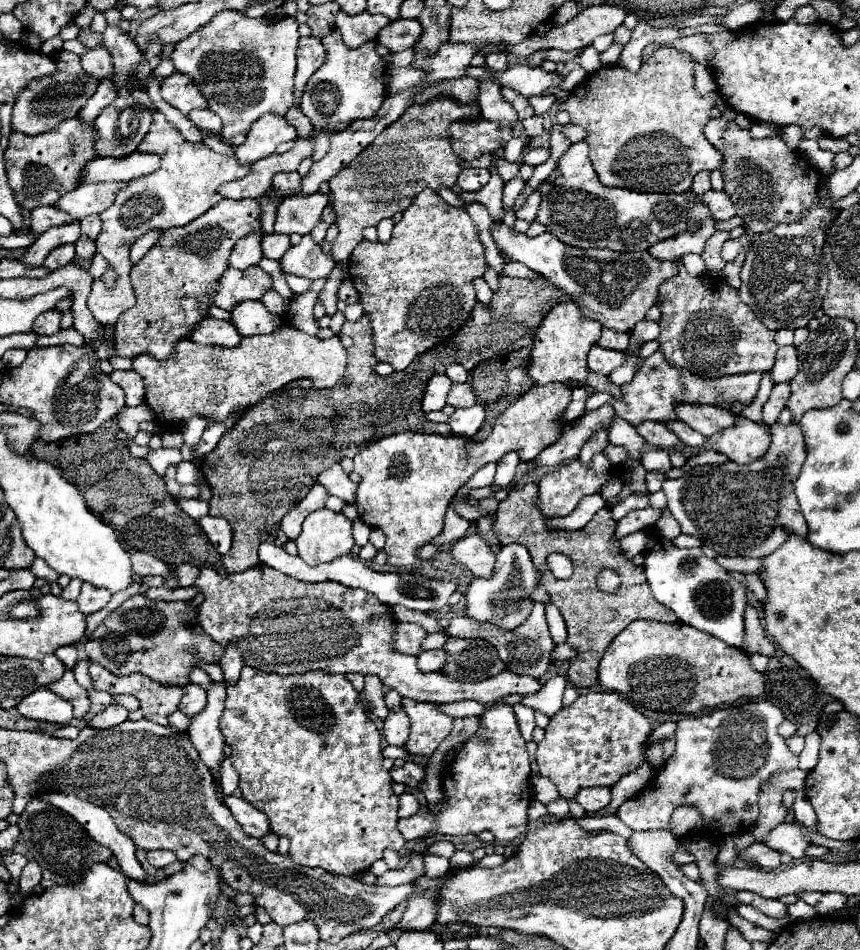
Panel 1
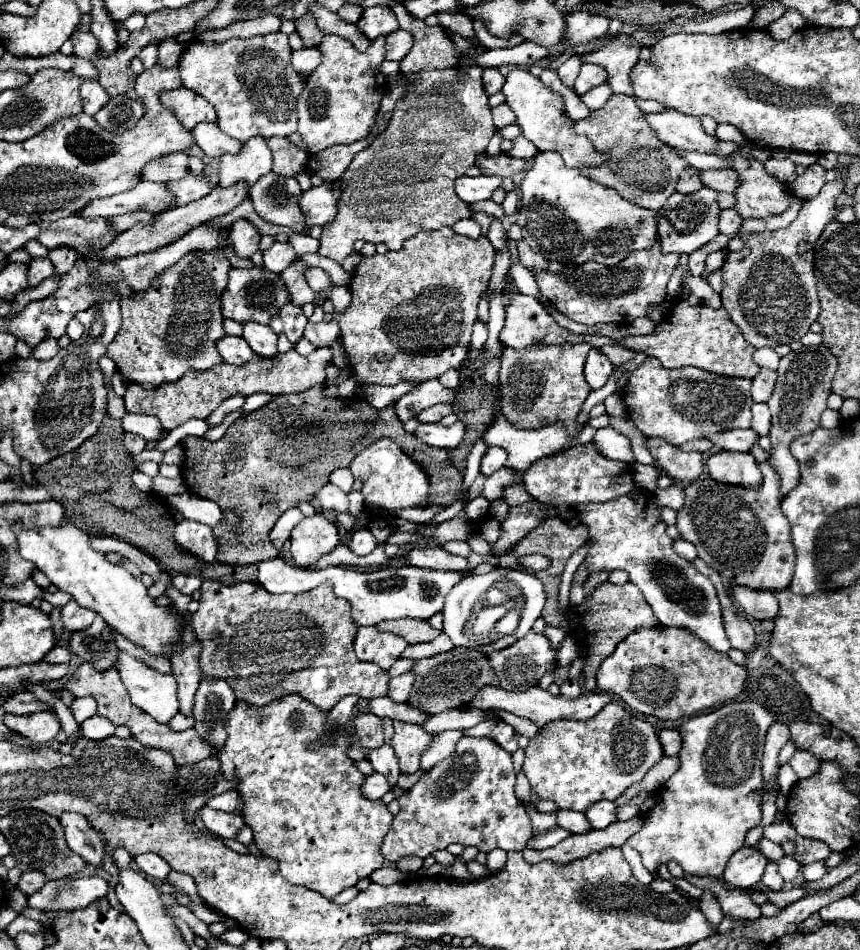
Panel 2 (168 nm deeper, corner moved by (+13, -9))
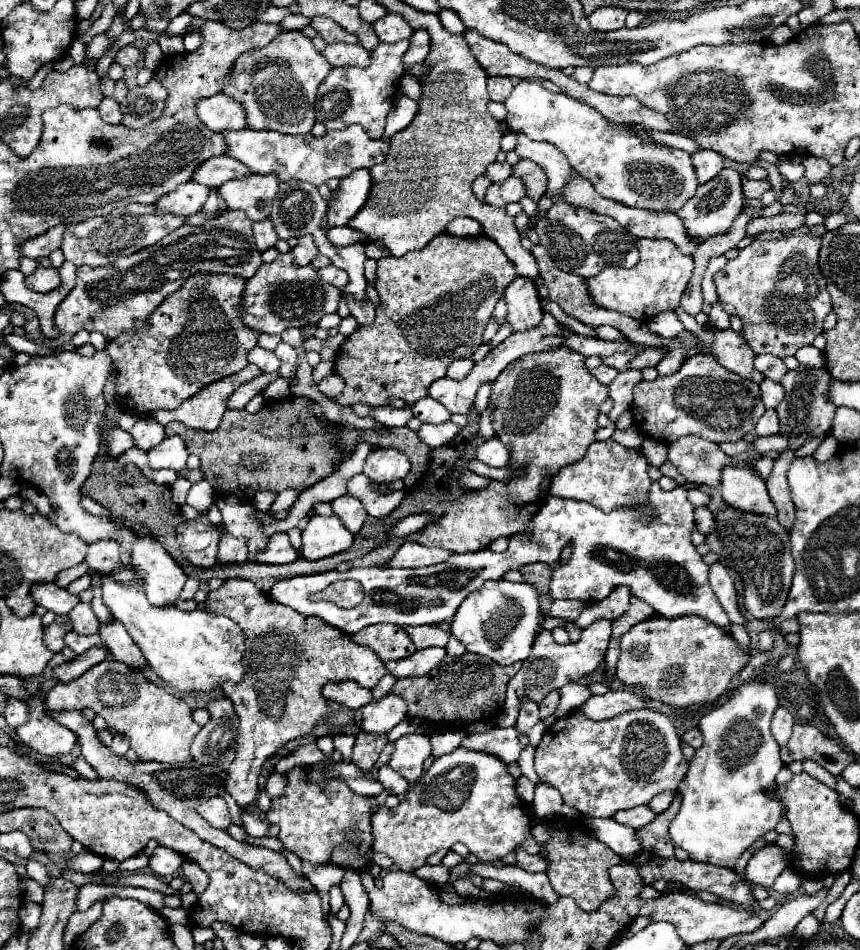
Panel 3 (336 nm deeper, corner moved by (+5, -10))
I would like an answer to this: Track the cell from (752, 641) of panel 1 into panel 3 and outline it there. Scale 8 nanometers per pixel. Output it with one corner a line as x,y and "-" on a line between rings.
713,563
709,567
709,583
719,599
719,603
723,605
725,613
729,615
729,621
733,625
739,625
739,627
747,627
749,623
745,621
745,617
741,615
739,611
739,605
737,605
737,591
735,591
735,583
727,571
727,567
723,567
721,563

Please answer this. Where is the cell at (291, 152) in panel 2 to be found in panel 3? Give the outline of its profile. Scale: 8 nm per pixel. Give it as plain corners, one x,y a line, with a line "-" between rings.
353,125
343,131
327,131
323,137
307,135
283,135
277,131
221,131
225,135
225,143
229,143
229,151
225,155
241,161
253,173
271,173
275,171
279,181
299,179
313,185
321,185
327,179
341,179
355,169
369,169
381,163
389,151
389,141
383,139
369,139
367,133

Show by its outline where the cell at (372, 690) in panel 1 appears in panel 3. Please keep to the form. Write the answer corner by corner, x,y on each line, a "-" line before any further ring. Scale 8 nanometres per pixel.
361,731
355,737
353,763
357,767
361,767
363,771
371,771
385,745
387,745
387,733
377,735
377,733
365,733
365,731

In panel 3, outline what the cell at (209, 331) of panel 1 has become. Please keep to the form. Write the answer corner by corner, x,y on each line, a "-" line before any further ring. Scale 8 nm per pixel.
255,347
255,351
249,351
247,361
253,363
253,365
257,365
257,367
259,367
261,371
265,371
265,373
277,371
279,365
281,365
281,361
275,357
273,351
265,351
265,349
261,349
261,347

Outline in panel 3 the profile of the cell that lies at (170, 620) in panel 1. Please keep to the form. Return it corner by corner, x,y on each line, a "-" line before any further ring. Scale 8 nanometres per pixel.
69,631
69,633
65,635
65,643
67,643
75,653
85,653
89,647
105,645
105,641
101,639
99,633
95,633
95,635
77,635
75,631

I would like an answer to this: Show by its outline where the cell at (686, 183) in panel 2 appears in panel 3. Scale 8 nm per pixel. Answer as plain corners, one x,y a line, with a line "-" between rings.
697,151
691,155
691,159
693,159
693,167
697,171
699,185
707,183
723,169
723,157
715,151

